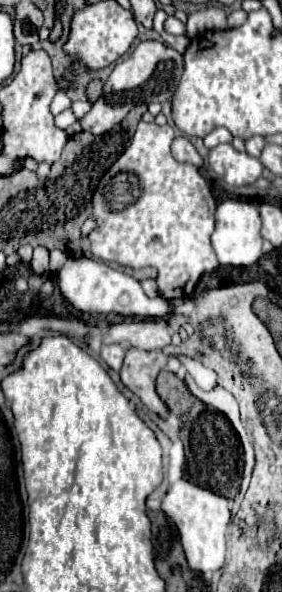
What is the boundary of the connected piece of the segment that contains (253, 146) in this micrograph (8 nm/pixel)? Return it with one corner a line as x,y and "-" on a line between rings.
251,136
251,138
245,142
245,150
247,150
251,156
255,156
255,158
261,154
263,146
265,146
265,140
263,140
261,136

